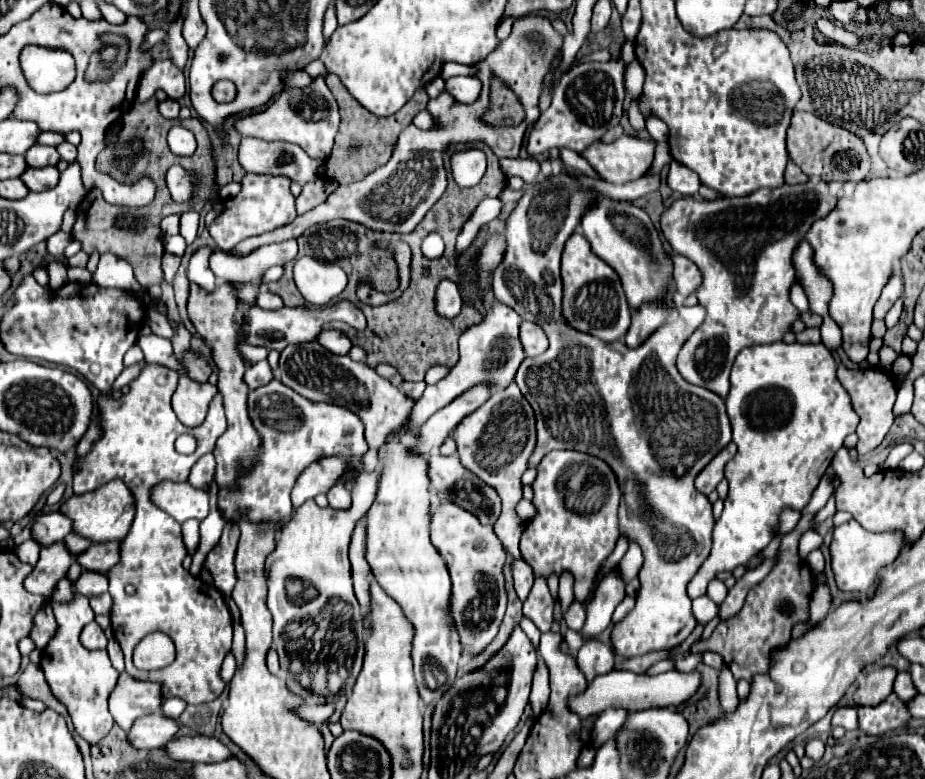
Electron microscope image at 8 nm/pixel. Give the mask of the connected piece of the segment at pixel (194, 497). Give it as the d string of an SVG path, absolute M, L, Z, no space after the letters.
M158 482L150 490L152 504L172 516L176 522L186 522L190 518L204 520L210 508L210 496L206 490L198 490L188 482Z

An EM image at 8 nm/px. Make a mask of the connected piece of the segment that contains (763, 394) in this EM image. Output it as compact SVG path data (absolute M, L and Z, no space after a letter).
M776 342L768 346L750 346L736 356L730 384L726 410L732 424L732 440L736 442L738 452L724 468L730 492L724 500L724 512L712 530L712 550L688 584L690 598L704 596L706 584L714 576L746 564L754 554L770 544L774 534L772 516L782 508L802 510L808 504L814 488L830 466L834 452L844 446L846 436L856 430L860 420L850 404L848 392L836 378L836 360L824 344Z

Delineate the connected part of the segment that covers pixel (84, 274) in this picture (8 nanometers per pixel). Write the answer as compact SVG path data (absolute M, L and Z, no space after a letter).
M69 267L67 276L68 276L68 281L70 282L88 283L92 279L92 275L87 270L87 268L80 268L80 267Z

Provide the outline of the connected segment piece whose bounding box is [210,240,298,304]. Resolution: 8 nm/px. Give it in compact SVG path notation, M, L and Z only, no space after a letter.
M286 240L280 244L268 244L258 248L246 258L236 258L220 248L212 252L210 270L218 280L232 282L236 286L236 294L240 302L254 304L258 294L258 280L270 266L284 266L286 262L294 260L298 254L296 240Z

